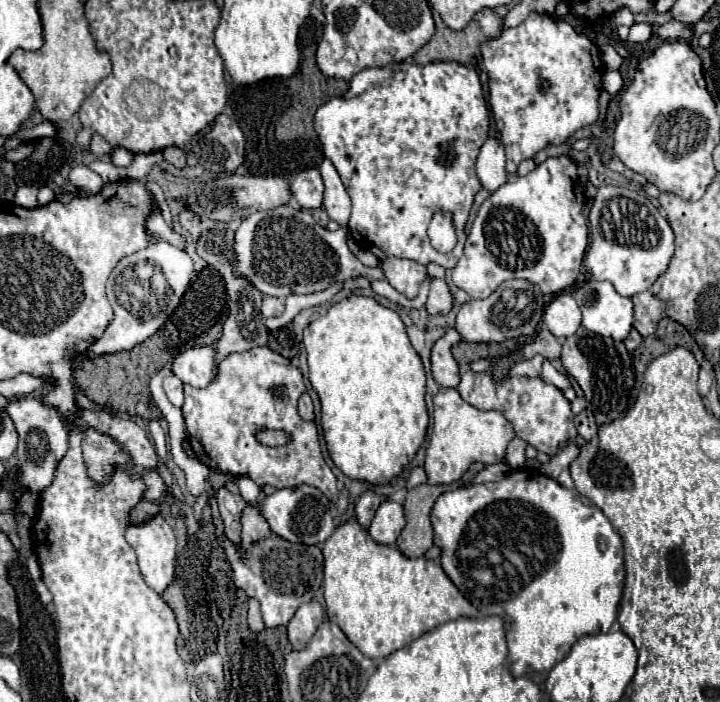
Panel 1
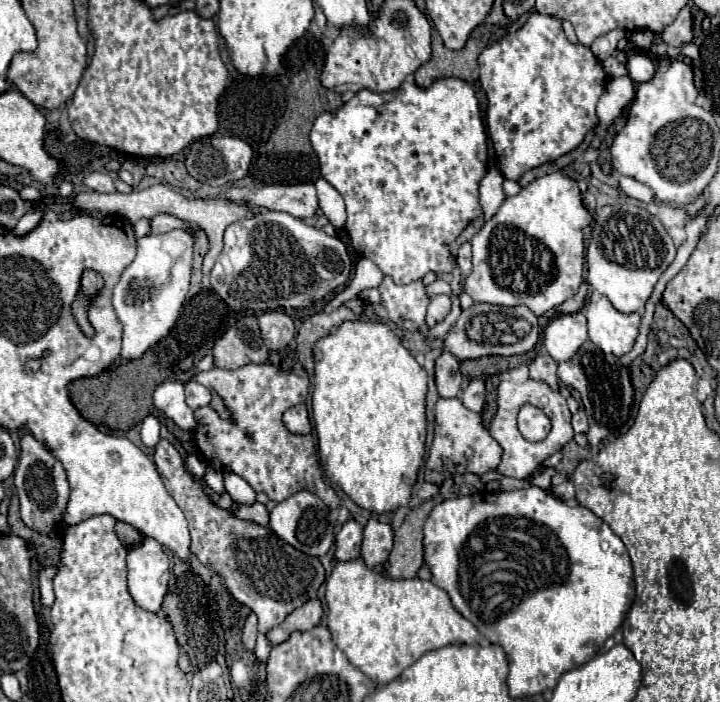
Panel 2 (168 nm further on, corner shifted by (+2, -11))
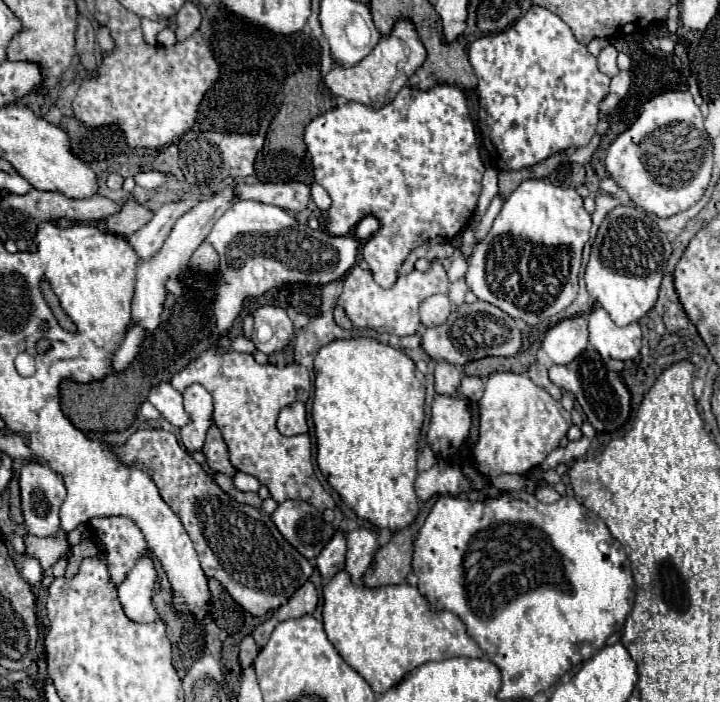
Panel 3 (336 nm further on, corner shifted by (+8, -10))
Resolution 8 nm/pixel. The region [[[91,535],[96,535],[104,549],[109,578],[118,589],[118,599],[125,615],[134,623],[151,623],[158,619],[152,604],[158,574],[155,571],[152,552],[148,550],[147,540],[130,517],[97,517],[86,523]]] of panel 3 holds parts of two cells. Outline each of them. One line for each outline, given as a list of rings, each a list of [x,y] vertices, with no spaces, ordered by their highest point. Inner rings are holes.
[[[97,517],[86,524],[101,542],[113,585],[121,585],[143,556],[153,558],[143,532],[130,517]]]
[[[143,556],[127,574],[125,581],[116,586],[123,611],[134,623],[149,624],[158,619],[152,604],[158,581],[152,559]]]

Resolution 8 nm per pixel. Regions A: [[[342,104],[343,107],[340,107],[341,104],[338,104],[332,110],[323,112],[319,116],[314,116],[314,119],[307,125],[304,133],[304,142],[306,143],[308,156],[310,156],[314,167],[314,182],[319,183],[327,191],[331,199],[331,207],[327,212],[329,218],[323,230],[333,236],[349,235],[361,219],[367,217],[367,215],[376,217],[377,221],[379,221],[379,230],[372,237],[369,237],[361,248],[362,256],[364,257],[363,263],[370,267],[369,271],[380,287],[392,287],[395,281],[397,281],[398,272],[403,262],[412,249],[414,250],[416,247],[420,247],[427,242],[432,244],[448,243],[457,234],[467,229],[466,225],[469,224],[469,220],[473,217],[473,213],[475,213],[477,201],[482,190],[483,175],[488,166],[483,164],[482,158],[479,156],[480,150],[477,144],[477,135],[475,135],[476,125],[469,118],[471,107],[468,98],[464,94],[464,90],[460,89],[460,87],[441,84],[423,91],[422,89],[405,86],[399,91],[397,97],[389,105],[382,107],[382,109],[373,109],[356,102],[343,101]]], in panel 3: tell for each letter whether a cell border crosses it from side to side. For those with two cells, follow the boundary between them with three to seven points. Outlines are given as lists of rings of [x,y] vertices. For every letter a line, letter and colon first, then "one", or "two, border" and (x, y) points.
A: one

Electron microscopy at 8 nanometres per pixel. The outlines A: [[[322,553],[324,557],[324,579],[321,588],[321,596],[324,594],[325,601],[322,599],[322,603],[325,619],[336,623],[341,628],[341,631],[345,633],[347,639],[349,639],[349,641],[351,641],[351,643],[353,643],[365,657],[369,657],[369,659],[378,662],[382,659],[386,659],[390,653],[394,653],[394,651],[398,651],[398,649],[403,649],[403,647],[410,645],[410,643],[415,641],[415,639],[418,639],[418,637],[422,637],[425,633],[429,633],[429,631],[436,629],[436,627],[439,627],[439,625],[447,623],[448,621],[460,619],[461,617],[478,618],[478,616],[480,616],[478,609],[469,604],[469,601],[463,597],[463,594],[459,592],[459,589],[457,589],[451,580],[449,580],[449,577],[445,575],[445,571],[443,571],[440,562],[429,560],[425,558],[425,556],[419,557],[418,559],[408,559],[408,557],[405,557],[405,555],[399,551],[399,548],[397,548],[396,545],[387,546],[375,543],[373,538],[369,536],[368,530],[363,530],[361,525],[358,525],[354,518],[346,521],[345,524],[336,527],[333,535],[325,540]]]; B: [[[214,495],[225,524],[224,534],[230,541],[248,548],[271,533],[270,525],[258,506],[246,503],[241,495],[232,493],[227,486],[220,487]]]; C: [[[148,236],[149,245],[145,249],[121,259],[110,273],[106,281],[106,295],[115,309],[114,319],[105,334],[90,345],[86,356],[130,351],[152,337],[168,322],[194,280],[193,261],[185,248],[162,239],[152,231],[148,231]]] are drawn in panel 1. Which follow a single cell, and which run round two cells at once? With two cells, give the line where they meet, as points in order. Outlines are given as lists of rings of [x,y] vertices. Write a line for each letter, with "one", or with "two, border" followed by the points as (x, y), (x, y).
A: one
B: two, border (248, 504), (241, 510), (239, 542)
C: one

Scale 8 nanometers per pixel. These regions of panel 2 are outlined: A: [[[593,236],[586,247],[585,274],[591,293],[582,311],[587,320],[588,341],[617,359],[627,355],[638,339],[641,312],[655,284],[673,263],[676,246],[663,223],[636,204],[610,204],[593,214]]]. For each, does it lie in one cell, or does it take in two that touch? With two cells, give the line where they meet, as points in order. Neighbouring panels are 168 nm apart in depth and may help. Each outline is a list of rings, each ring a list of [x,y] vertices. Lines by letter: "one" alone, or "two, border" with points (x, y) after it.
A: two, border (591, 292), (595, 291), (604, 295), (620, 311), (640, 313)

